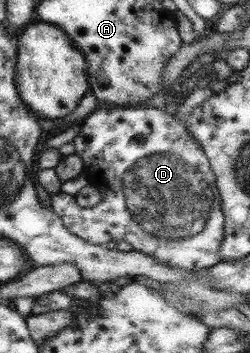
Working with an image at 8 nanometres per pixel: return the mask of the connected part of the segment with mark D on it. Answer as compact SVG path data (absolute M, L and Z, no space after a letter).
M151 104L148 105L128 105L128 107L105 108L92 111L86 115L79 125L78 135L75 135L71 141L74 148L73 155L76 155L83 164L83 176L91 186L97 188L99 200L94 207L81 208L76 205L73 196L63 193L51 194L50 208L60 216L63 226L72 235L92 245L105 245L108 241L124 241L130 243L132 250L139 251L144 255L149 255L152 259L173 267L174 269L203 269L216 265L221 261L220 244L224 237L223 230L223 211L221 210L221 201L216 189L215 175L209 168L209 162L204 156L202 148L195 142L195 139L189 134L187 129L180 123L179 119L172 114L164 111L163 108L156 108Z

